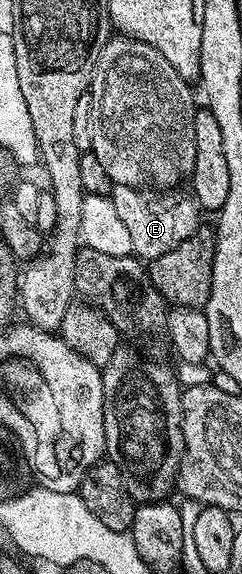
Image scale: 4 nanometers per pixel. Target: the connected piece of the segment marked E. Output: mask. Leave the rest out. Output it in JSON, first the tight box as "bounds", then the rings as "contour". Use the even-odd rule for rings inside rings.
{"bounds":[110,185,201,262],"contour":[[[114,185],[110,198],[117,215],[121,217],[125,230],[129,230],[131,251],[140,261],[150,262],[161,258],[161,254],[169,254],[169,250],[177,248],[185,238],[192,236],[201,226],[201,209],[190,195],[182,196],[179,190],[167,190],[162,194],[147,196],[148,189],[140,186]]]}

